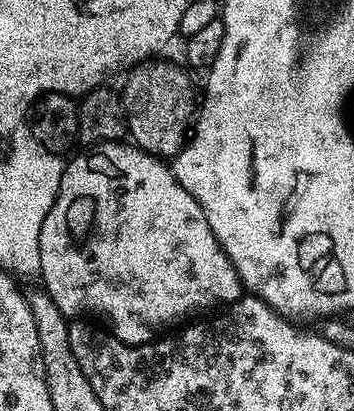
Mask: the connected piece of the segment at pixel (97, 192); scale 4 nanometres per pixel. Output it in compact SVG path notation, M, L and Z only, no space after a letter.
M126 140L100 142L91 145L87 150L90 150L87 154L75 153L73 155L75 158L65 163L58 195L40 228L40 279L42 278L43 282L41 285L46 295L53 300L56 308L60 308L60 312L66 315L67 319L78 320L83 316L94 319L102 314L103 320L107 322L103 323L110 333L130 346L142 346L145 342L155 341L156 334L150 330L164 325L165 322L174 322L177 318L186 318L189 314L200 313L201 310L217 311L219 308L230 306L237 298L243 297L244 287L238 278L236 268L223 252L216 236L212 236L212 228L208 228L208 220L204 220L204 212L200 204L178 183L173 169L163 159Z

